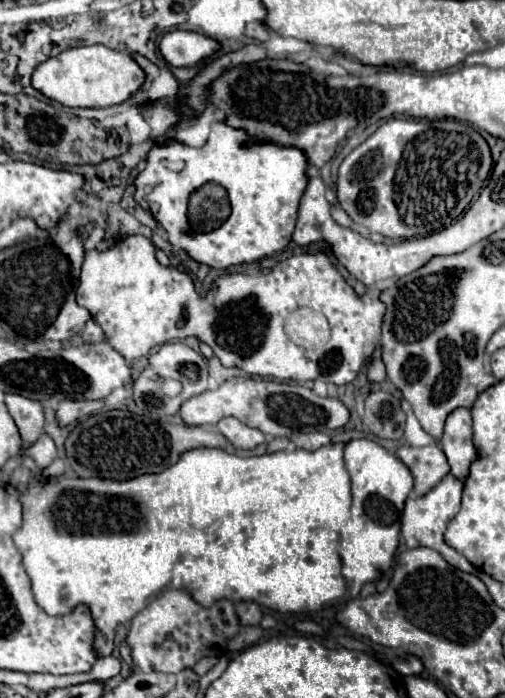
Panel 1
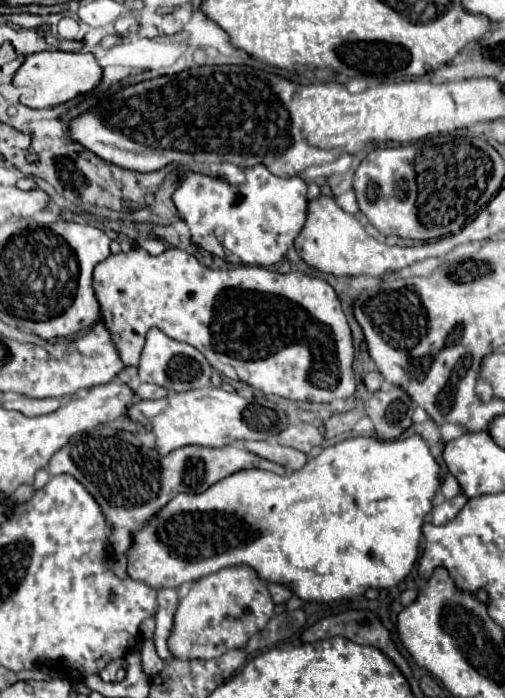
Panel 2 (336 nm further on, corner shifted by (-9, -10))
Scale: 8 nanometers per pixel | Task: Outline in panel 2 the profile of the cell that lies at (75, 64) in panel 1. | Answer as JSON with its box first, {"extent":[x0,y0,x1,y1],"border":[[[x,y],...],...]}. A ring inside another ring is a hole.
{"extent":[12,52,102,108],"border":[[[36,52],[26,56],[24,64],[16,72],[12,84],[20,90],[20,102],[28,108],[54,108],[76,96],[82,96],[94,90],[102,82],[102,68],[96,62],[94,54],[78,54],[78,52]]]}

